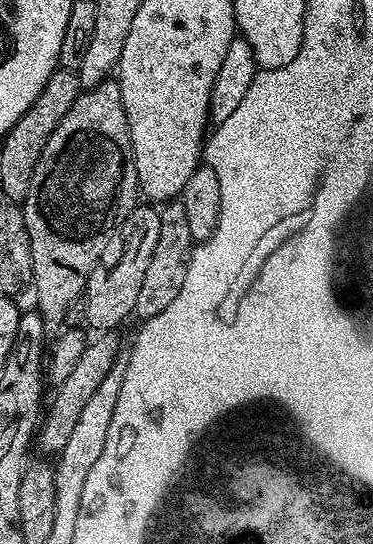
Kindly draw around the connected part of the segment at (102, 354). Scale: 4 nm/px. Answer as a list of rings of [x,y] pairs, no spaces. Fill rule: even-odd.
[[[98,335],[98,337],[89,342],[84,351],[84,356],[76,363],[76,368],[73,369],[68,379],[64,379],[64,383],[60,383],[53,390],[54,398],[49,398],[48,404],[44,409],[44,416],[40,421],[40,428],[36,433],[36,445],[39,445],[46,453],[57,455],[61,453],[64,443],[68,443],[68,435],[72,435],[75,429],[75,424],[79,421],[79,416],[83,412],[84,403],[95,394],[96,387],[100,386],[104,377],[115,361],[119,360],[118,341],[114,335]]]

